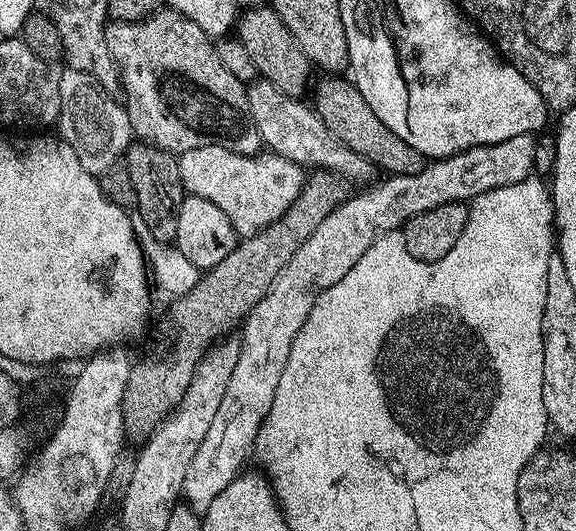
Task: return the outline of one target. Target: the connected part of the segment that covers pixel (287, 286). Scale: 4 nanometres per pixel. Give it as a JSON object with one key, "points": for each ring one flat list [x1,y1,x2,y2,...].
{"points":[[531,134,512,135,512,139,504,143,477,145,451,157,431,160,416,175,387,176,382,179,386,181,379,180,370,187,372,189,358,191,355,197,354,194,347,196,346,201,340,203,340,207,336,207,336,211,332,211,332,215,328,215,308,239,304,239,296,255,288,259,288,267,284,267,284,271,276,275,272,287,268,287,268,295,252,307,240,326,240,359,236,359,232,379,228,379,228,387,224,387,220,408,216,410,192,463,188,463,188,475,184,475,181,492,185,504,199,515,206,513,212,499,216,499,216,495,220,495,220,491,243,472,242,464,246,456,251,456,254,440,272,407,280,375,284,375,284,363,288,363,292,339,300,335,300,327,304,327,304,319,308,319,316,299,328,291,332,283,340,283,356,259,360,259,360,255,364,255,382,233,401,230,411,217,432,211,432,207,453,201,469,203,481,193,520,183,531,176,534,173,534,143]]}

